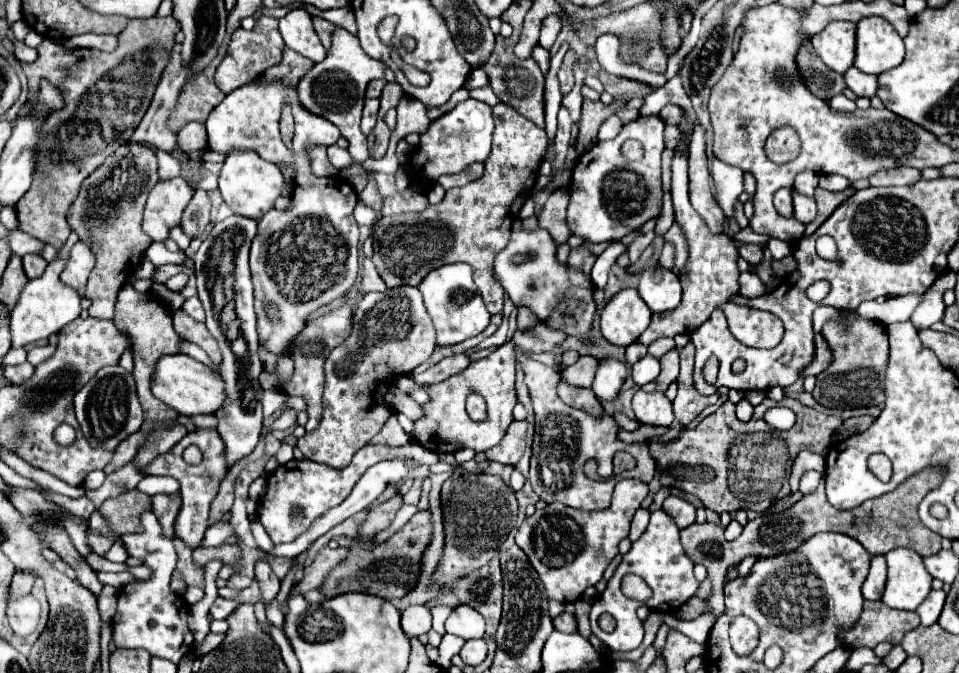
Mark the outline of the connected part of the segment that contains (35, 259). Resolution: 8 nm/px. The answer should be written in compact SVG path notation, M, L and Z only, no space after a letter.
M25 255L23 257L23 269L29 279L41 277L41 271L45 271L45 265L47 265L47 261L41 255Z

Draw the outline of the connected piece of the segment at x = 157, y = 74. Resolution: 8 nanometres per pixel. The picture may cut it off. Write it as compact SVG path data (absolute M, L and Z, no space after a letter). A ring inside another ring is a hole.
M169 15L169 17L131 19L131 21L127 23L127 27L119 33L119 45L117 45L117 49L115 49L113 53L105 53L105 51L97 51L97 49L77 49L77 51L67 53L59 43L49 41L49 39L43 39L43 43L37 47L37 53L41 53L41 55L37 57L37 61L35 61L35 63L27 63L27 65L21 63L21 67L23 67L23 71L25 71L25 75L27 75L27 79L29 79L29 99L33 99L33 97L37 95L37 91L39 91L39 79L41 79L41 77L43 77L43 79L49 79L53 85L57 85L57 87L65 93L65 109L59 111L59 113L53 113L53 115L45 121L45 125L43 125L43 129L41 129L39 163L37 163L37 171L35 171L35 175L33 175L33 185L31 185L29 193L27 193L25 197L21 197L21 201L17 203L19 229L21 229L23 233L27 233L27 235L31 235L31 237L35 237L35 239L39 239L39 241L49 243L49 245L53 245L55 249L61 249L61 247L65 245L65 241L67 241L67 237L69 237L69 233L71 233L71 229L69 229L69 225L67 225L67 209L69 209L69 205L75 201L75 197L77 197L77 193L79 193L79 187L81 187L83 179L89 177L89 173L93 173L93 171L119 147L119 141L127 141L127 139L129 139L129 133L135 131L137 125L141 123L141 119L143 119L143 115L145 115L145 111L149 109L149 103L151 103L151 99L153 99L155 87L157 87L157 83L159 83L159 79L161 79L161 73L163 73L163 69L165 69L167 63L169 63L169 53L171 53L171 49L173 49L173 45L175 45L175 35L177 35L177 33L179 33L179 25L177 25L177 19L171 17L171 15ZM81 143L87 143L89 149L81 149Z

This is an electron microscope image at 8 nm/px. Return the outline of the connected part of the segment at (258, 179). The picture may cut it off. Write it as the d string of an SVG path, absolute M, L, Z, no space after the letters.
M237 151L231 153L221 169L219 175L219 191L223 195L223 201L231 207L233 213L245 215L251 219L261 219L269 209L273 209L275 199L281 195L281 189L285 185L283 173L277 165L261 159L255 151Z

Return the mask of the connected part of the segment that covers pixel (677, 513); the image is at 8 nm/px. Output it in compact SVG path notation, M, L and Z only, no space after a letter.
M673 495L667 497L663 503L663 511L675 519L679 529L695 523L695 507L681 497L673 497Z

